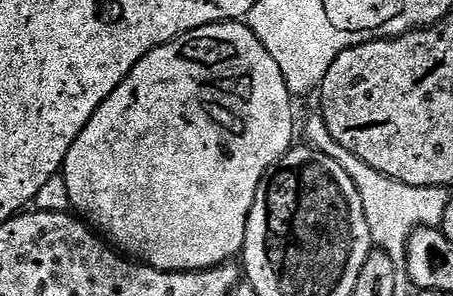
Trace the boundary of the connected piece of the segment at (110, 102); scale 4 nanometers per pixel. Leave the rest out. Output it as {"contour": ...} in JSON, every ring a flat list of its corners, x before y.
{"contour":[[245,22,209,23,154,47,130,70,126,80,103,101,96,113,92,113,88,125,84,125,80,137,76,137,72,149,68,149,68,157,62,164,60,174,68,185,71,208,91,228,101,232,119,252,141,261,147,267,161,271,203,271,237,260,242,253,248,217,256,201,256,189,260,189,260,181,266,176,266,170,278,163,283,153,290,150,295,142,294,107,290,102,292,96,284,81,284,73,280,73,280,65,272,61,272,53,264,49,256,33]]}

